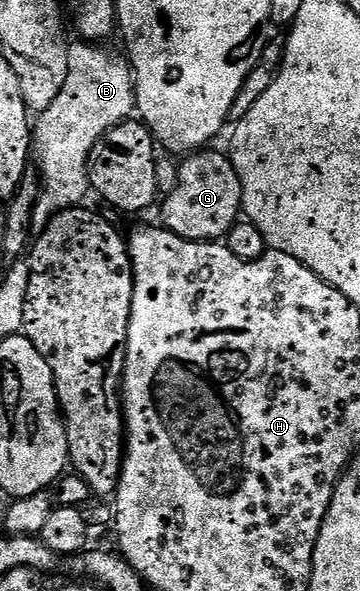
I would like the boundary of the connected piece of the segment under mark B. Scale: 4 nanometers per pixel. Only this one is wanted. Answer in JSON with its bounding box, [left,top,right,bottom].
[33,41,135,229]

